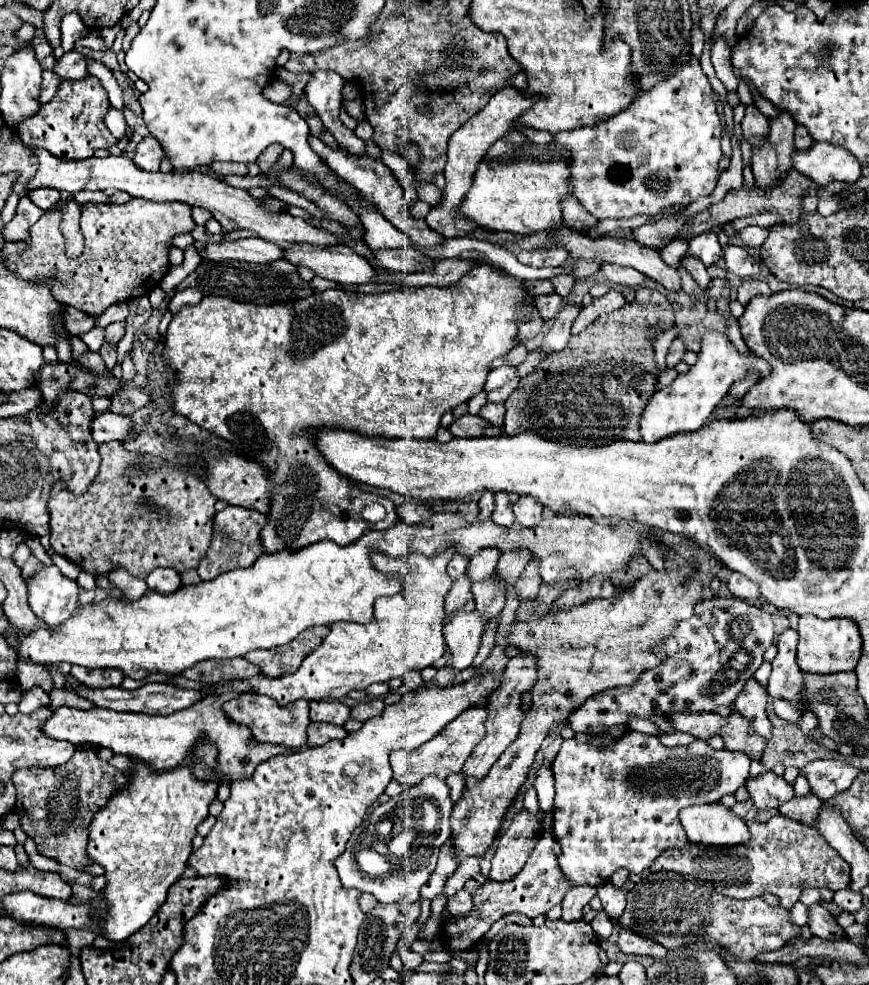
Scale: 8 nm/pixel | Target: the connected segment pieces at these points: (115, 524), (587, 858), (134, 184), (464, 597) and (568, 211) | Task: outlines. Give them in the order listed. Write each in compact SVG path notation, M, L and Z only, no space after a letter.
M107 442L101 444L101 474L85 494L73 494L63 480L51 486L47 504L51 514L51 548L95 576L111 572L119 566L139 578L145 578L157 566L169 566L183 572L197 568L209 548L215 502L217 498L195 474L187 474L177 464L171 464L159 456L127 452L121 442Z
M625 732L621 738L617 738L613 744L607 744L607 746L593 746L593 744L583 744L583 742L577 742L575 738L571 740L563 740L561 744L561 750L555 758L555 762L551 764L551 772L555 776L555 808L553 808L553 814L555 814L555 820L553 820L553 834L557 838L557 842L561 844L561 856L557 858L559 862L559 868L563 872L563 876L567 878L567 882L571 882L571 886L599 886L601 882L609 882L611 874L619 868L627 868L631 870L633 874L641 874L643 870L647 870L653 860L667 848L681 848L685 842L687 842L687 836L683 834L683 828L681 828L681 822L679 822L679 810L685 808L685 806L693 806L693 804L711 804L711 802L719 802L721 796L725 794L731 794L735 792L739 786L743 786L749 778L749 756L743 754L743 752L733 752L733 750L715 750L711 748L705 740L693 740L691 744L687 746L675 746L675 748L667 748L663 746L655 736L649 736L649 734L641 734L641 732Z
M33 150L33 154L39 158L39 168L37 174L31 178L27 184L27 190L37 190L37 188L55 188L61 192L81 192L81 190L123 190L131 196L153 200L153 202L185 202L189 206L201 206L209 210L219 224L223 226L223 232L233 232L235 228L245 228L255 232L259 238L267 242L275 242L279 248L289 248L293 242L313 242L317 246L329 246L337 244L337 236L319 230L311 224L307 224L301 218L291 216L289 212L267 212L261 208L259 200L247 194L247 190L233 188L219 178L213 178L209 174L201 172L145 172L133 164L127 156L107 156L107 158L85 158L85 160L63 160L57 156L51 156L47 150Z
M465 572L461 578L457 578L453 582L453 588L445 598L445 624L451 622L455 612L461 610L465 606L465 602L471 598L473 598L471 596L471 580L467 578L467 572Z
M567 196L567 198L561 198L561 212L563 212L563 220L575 228L575 230L591 230L597 220L587 214L587 210L583 210L583 206L579 206L579 200L575 196Z

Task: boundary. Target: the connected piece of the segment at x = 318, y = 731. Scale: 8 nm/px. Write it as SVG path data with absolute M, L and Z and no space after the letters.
M315 722L309 724L307 734L309 734L309 744L311 744L311 746L323 746L323 744L335 740L335 738L345 738L345 736L347 736L347 732L345 732L343 726L319 724L319 722L317 722L317 724L315 724Z

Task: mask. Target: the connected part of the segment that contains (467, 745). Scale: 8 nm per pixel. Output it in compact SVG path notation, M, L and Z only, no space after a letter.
M471 708L471 710L467 710L467 714L459 714L459 718L455 718L455 722L447 724L447 730L443 730L441 734L437 734L423 746L415 748L411 752L405 752L405 750L391 752L391 766L395 770L395 780L399 780L405 788L409 788L409 786L423 782L423 778L427 778L431 774L437 774L437 778L445 780L451 772L459 772L463 762L473 752L473 748L485 736L485 726L483 726L485 718L487 718L485 708Z

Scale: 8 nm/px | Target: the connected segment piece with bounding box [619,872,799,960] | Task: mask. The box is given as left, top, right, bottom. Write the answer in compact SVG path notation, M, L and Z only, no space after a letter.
M675 872L647 874L635 884L635 888L627 892L627 908L619 924L647 938L663 934L693 934L707 938L727 946L739 960L753 960L757 954L778 950L799 934L799 926L789 922L789 912L783 906L769 906L761 898L733 900L719 892L711 892L709 882Z

